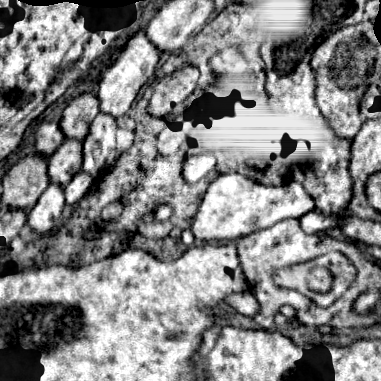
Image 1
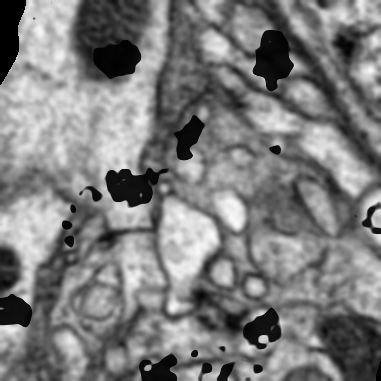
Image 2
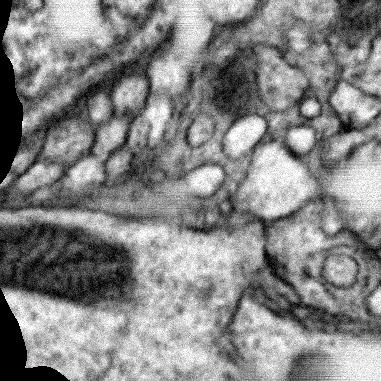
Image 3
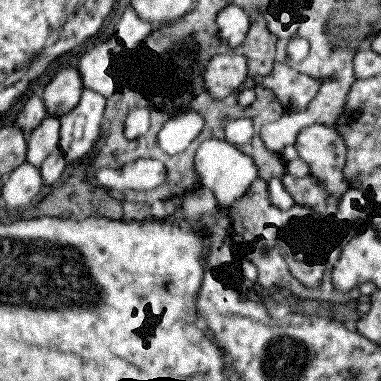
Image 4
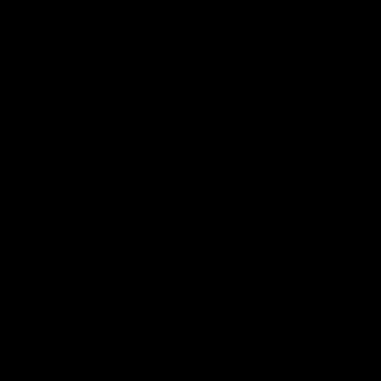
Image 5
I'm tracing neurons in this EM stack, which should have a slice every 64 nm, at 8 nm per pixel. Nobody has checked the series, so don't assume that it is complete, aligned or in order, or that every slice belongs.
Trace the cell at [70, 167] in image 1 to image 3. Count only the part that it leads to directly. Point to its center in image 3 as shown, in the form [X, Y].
[109, 137]

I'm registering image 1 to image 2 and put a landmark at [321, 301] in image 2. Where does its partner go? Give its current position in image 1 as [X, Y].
[262, 70]

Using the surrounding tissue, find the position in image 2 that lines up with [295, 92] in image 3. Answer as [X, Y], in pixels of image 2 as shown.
[273, 272]

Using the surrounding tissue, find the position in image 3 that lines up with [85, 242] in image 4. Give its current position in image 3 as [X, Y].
[142, 244]

